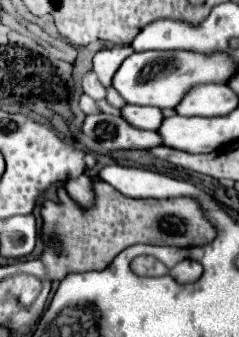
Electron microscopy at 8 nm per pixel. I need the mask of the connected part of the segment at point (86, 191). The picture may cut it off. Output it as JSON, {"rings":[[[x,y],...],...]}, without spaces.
{"rings":[[[82,174],[78,178],[72,178],[64,184],[64,190],[68,192],[68,196],[80,204],[80,208],[92,208],[94,204],[94,188],[92,188],[92,178]]]}

